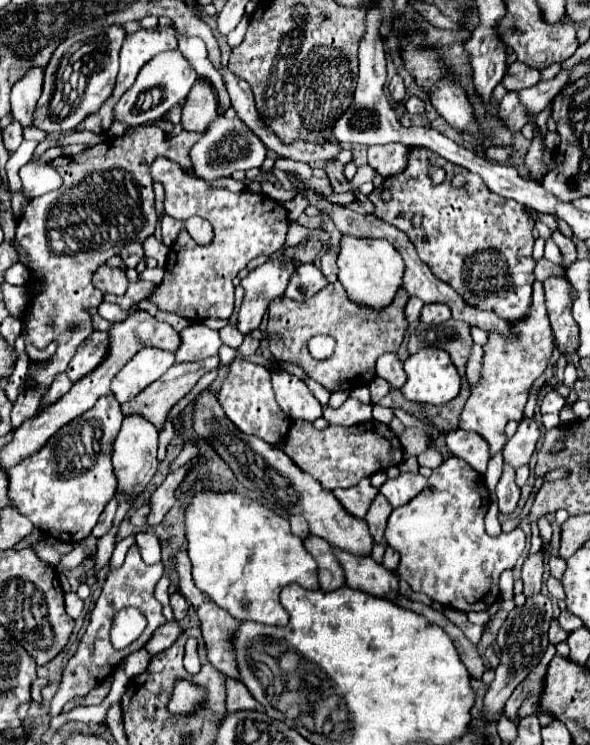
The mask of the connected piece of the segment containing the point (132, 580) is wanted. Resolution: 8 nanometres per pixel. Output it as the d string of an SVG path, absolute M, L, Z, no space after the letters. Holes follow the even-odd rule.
M133 544L133 546L127 550L127 558L125 558L123 566L117 568L117 570L111 570L111 572L107 574L107 582L105 582L103 592L101 592L101 596L99 596L99 600L97 600L93 612L91 612L89 626L87 626L87 630L85 630L85 634L83 634L83 638L81 638L81 642L79 642L79 648L77 648L75 656L67 662L65 670L63 670L63 678L61 678L59 690L57 690L57 694L53 696L51 701L49 710L50 718L58 715L59 712L61 712L61 708L63 708L71 698L75 698L75 696L85 696L93 686L101 684L101 682L115 670L115 666L121 662L121 658L125 658L125 656L129 656L131 652L143 648L145 638L149 638L149 634L153 634L153 632L165 622L165 616L163 616L163 612L161 612L161 604L159 604L159 600L155 600L155 594L153 594L155 584L159 582L161 576L163 576L163 564L161 564L161 562L159 562L159 564L153 564L153 566L145 564L145 562L141 560L139 546L137 546L137 544ZM127 606L133 606L133 608L139 608L139 610L141 610L141 614L147 618L147 628L143 630L143 634L141 634L133 644L129 644L127 648L115 652L115 648L113 648L113 644L111 644L111 638L109 638L109 630L111 630L115 612L119 612L121 608L127 608Z

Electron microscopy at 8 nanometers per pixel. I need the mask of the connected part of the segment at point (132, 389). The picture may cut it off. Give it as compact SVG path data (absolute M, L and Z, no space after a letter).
M143 348L139 350L113 378L111 390L119 404L135 398L141 390L145 390L151 382L161 378L171 366L175 364L173 352L157 350L157 348Z

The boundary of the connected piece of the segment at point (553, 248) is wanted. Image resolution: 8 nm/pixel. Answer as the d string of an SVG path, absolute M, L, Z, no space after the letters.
M551 238L547 240L547 244L545 244L545 258L549 260L549 262L553 262L553 264L563 264L563 254L561 254L561 250L557 248L557 244L553 242Z

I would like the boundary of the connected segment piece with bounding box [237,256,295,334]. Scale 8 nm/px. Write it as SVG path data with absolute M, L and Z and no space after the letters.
M277 256L275 260L267 260L263 266L255 268L241 280L245 290L245 298L239 310L239 332L247 334L259 328L263 314L267 312L269 304L285 294L285 288L295 272L291 260Z

